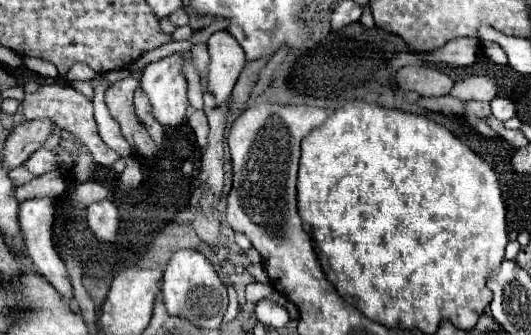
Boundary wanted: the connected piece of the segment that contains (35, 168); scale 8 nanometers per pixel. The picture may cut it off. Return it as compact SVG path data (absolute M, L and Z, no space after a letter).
M40 148L40 150L36 150L26 162L24 162L24 166L32 172L32 174L44 174L44 172L50 172L50 170L54 170L56 168L56 158L54 158L54 154L50 152L50 150L46 150L46 148Z

